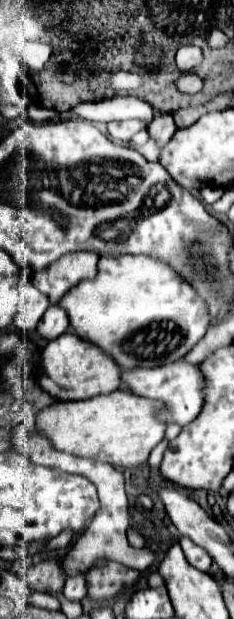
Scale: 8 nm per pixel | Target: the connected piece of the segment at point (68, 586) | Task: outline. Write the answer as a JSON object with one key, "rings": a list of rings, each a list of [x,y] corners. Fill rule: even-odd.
{"rings":[[[85,573],[79,577],[69,577],[63,585],[63,595],[69,601],[81,601],[87,595],[87,585],[85,585]]]}

